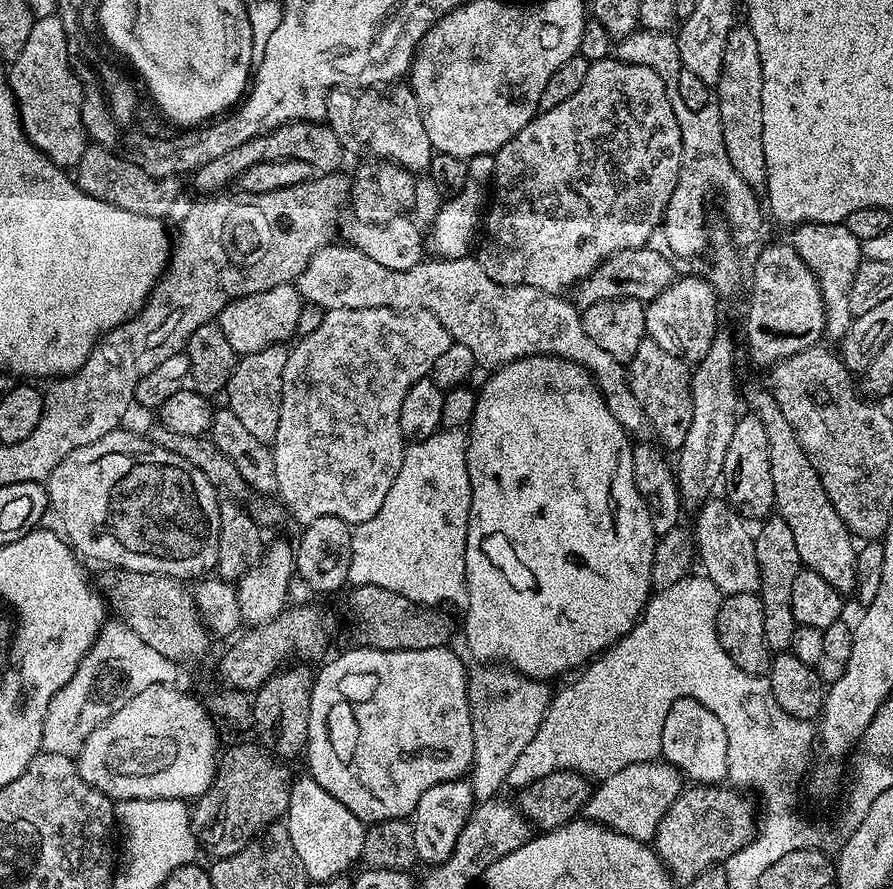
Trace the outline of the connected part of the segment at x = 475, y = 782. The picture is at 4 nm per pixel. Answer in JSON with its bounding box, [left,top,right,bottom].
[467,662,549,801]

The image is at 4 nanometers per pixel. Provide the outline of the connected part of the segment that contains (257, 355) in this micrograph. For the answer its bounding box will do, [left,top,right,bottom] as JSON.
[226,344,289,446]

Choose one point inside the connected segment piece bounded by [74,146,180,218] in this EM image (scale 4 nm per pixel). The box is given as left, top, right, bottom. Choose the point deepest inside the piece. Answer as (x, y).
(118, 182)

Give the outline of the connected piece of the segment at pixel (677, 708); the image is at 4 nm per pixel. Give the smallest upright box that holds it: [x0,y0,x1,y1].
[662,696,728,786]

